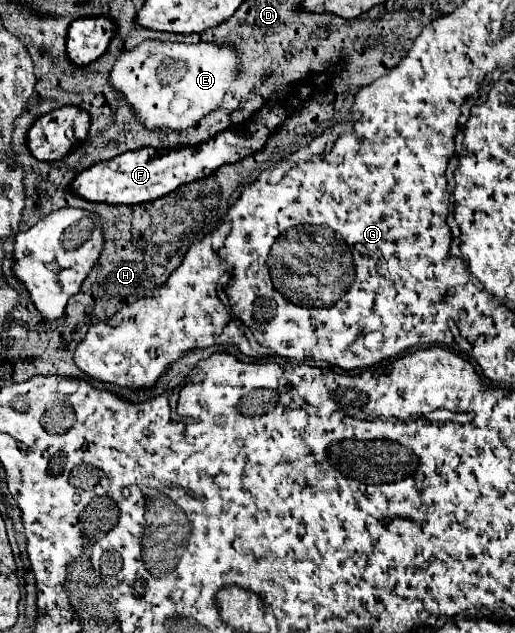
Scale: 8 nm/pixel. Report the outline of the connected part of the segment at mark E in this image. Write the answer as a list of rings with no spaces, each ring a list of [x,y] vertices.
[[[146,39],[118,57],[110,73],[110,85],[128,99],[144,127],[188,129],[220,107],[234,79],[238,79],[240,67],[242,57],[232,43],[200,41],[198,45],[180,45],[178,41]]]

